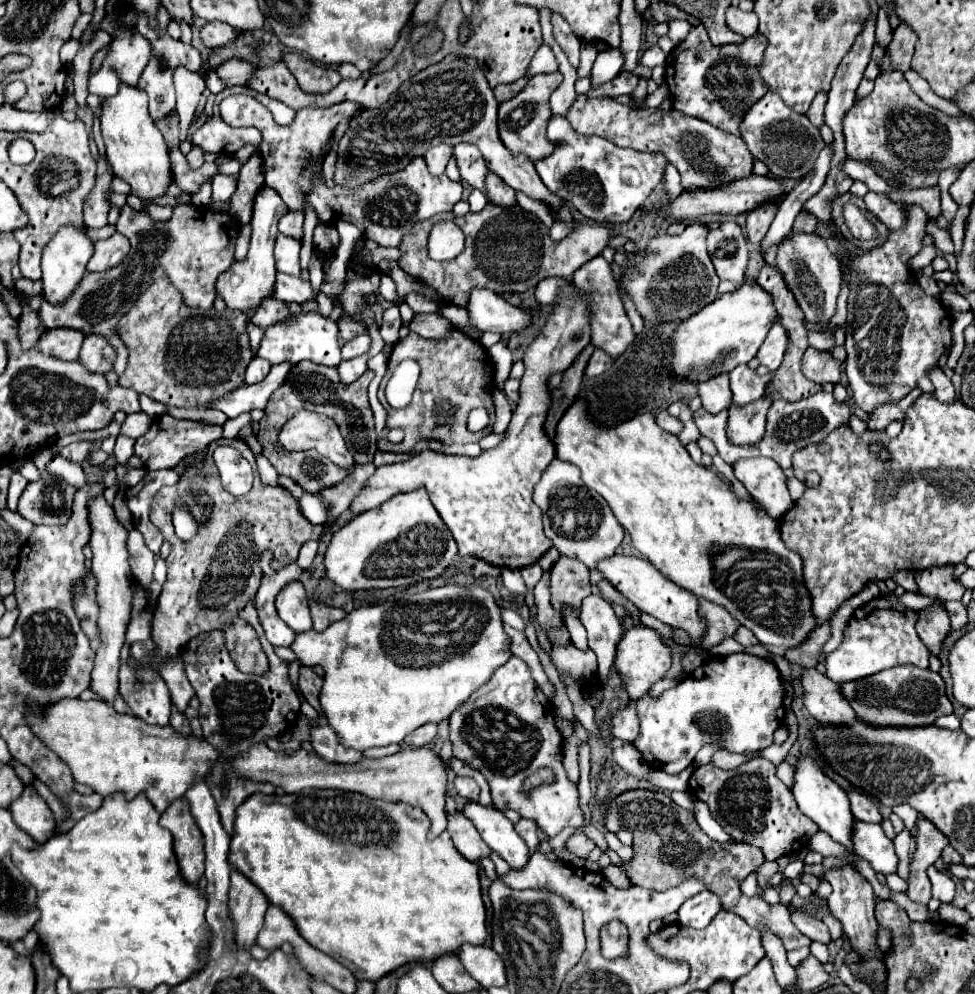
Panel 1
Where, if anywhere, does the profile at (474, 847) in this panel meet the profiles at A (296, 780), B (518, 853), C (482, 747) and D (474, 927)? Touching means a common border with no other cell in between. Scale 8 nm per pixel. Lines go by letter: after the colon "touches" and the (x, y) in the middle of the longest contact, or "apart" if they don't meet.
A: touches (447, 822)
B: touches (477, 830)
C: apart
D: touches (458, 850)

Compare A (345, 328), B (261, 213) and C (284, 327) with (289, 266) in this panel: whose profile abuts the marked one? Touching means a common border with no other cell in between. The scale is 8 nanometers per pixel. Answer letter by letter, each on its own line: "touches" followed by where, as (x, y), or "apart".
A: apart
B: touches (273, 253)
C: apart

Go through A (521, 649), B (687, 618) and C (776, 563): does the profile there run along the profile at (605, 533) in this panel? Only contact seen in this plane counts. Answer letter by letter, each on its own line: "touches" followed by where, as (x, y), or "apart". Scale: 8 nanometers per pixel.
A: apart
B: touches (604, 558)
C: touches (595, 491)

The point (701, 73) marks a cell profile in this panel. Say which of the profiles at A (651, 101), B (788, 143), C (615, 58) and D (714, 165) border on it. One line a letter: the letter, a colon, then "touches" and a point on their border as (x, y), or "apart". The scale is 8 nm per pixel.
A: touches (668, 88)
B: touches (748, 110)
C: apart
D: touches (706, 121)

